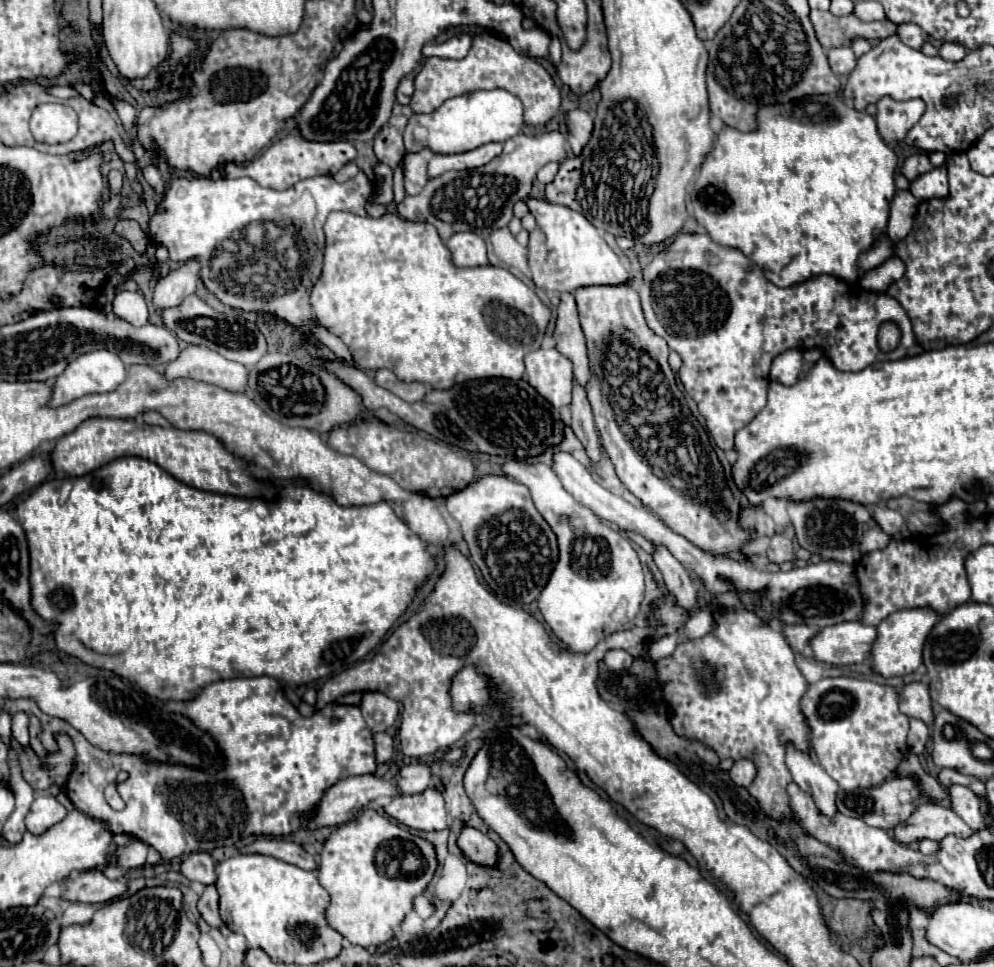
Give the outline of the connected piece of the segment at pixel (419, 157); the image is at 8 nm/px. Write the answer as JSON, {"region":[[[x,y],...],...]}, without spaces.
{"region":[[[421,149],[417,153],[405,153],[401,159],[405,175],[405,195],[417,195],[427,183],[427,163],[435,153],[431,149]]]}

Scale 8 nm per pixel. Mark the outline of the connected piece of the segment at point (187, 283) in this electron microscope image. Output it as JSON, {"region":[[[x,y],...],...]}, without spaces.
{"region":[[[187,259],[185,263],[171,269],[159,283],[155,285],[153,303],[157,311],[165,307],[179,305],[185,297],[197,291],[197,281],[201,279],[201,263],[199,259]]]}

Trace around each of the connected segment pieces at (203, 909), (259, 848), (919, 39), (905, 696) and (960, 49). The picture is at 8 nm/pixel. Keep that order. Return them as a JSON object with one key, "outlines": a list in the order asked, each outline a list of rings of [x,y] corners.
{"outlines":[[[[207,885],[205,887],[205,893],[201,895],[199,899],[199,905],[197,905],[201,917],[211,925],[211,927],[221,927],[223,921],[219,917],[219,893],[215,889],[215,885]]],[[[259,839],[247,847],[241,849],[241,853],[261,853],[261,855],[271,855],[275,859],[281,859],[285,863],[297,865],[305,871],[315,871],[317,861],[313,855],[309,855],[301,845],[293,841],[283,841],[283,839]]],[[[899,25],[897,27],[897,35],[901,37],[901,41],[913,49],[921,49],[923,43],[927,41],[925,33],[921,31],[921,27],[917,25]]],[[[923,683],[905,685],[903,691],[899,693],[899,707],[901,713],[907,717],[921,719],[927,725],[933,723],[933,705],[931,705],[929,687]]],[[[943,43],[943,47],[939,49],[939,55],[945,59],[945,61],[961,61],[965,55],[967,55],[967,49],[963,45],[957,45],[957,43]]]]}

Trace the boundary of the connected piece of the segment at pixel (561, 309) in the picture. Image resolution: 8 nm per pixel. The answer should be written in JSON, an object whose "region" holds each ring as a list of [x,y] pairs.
{"region":[[[561,293],[561,303],[557,307],[557,323],[553,337],[557,341],[557,351],[563,353],[571,363],[575,371],[575,379],[585,385],[591,377],[589,371],[589,361],[587,361],[587,347],[585,347],[585,337],[579,325],[577,317],[577,307],[575,299],[571,293]]]}

